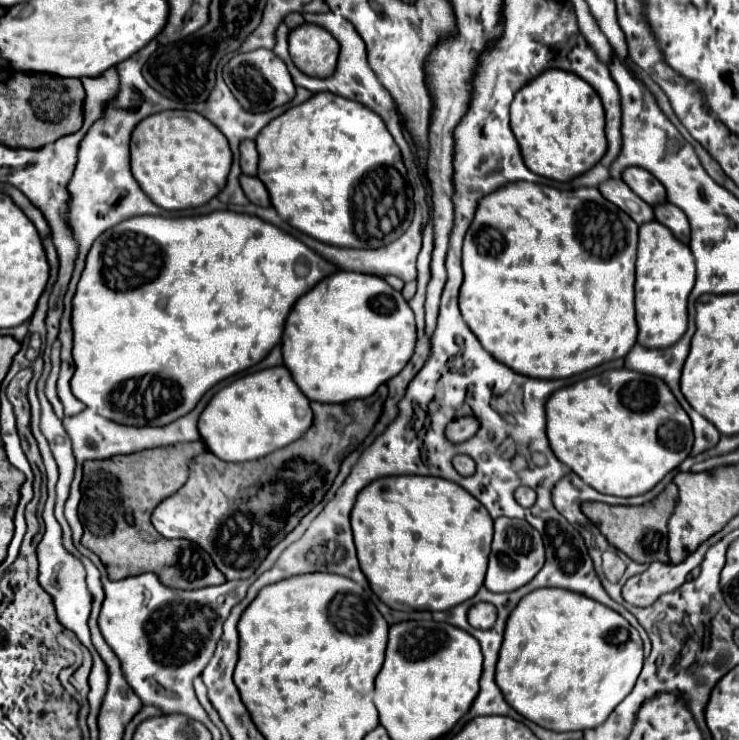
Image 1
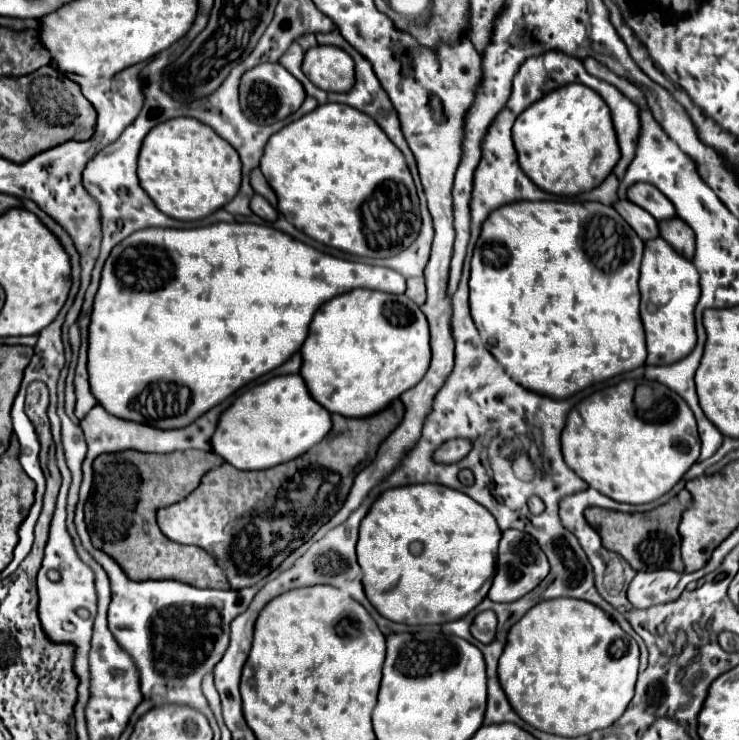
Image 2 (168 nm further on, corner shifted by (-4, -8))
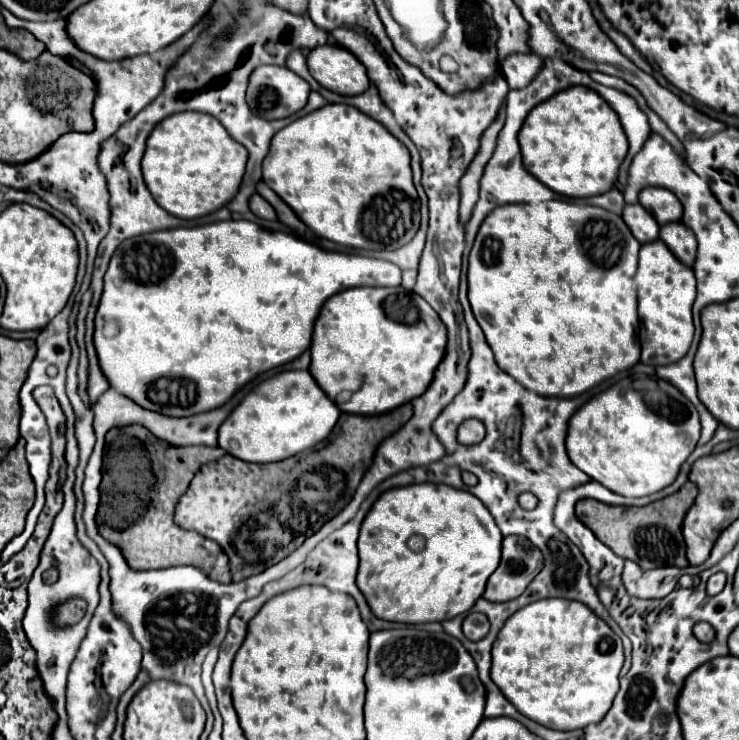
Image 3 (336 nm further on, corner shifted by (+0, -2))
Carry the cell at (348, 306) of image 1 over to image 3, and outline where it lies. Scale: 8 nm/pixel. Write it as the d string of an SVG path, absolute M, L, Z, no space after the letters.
M356 287L324 303L314 325L310 373L344 413L382 415L430 387L446 349L446 327L418 293L402 287Z

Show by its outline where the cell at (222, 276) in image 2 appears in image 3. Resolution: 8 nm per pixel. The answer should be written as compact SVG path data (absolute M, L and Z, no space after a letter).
M252 221L154 231L126 239L112 255L96 311L94 345L112 389L130 395L144 409L190 417L224 405L260 373L300 357L310 347L318 313L332 295L358 285L396 287L400 281L400 267L394 263L324 251L290 233L266 231Z

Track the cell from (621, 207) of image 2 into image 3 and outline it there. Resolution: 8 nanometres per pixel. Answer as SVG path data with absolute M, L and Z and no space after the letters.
M640 203L636 205L626 205L622 211L622 219L628 225L628 229L632 231L632 235L644 245L644 243L652 243L658 239L658 229L660 225L656 223L656 219L652 219L652 215L648 211L644 211L644 207Z

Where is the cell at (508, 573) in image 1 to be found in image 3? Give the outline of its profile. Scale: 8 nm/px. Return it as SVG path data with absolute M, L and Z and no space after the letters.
M504 537L502 541L502 561L498 569L490 575L484 599L492 603L502 603L520 597L528 583L540 573L542 555L524 537Z

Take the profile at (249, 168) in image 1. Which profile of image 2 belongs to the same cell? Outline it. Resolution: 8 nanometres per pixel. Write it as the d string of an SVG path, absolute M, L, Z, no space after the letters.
M258 167L252 169L252 173L250 173L250 185L252 185L252 189L254 189L258 195L266 197L266 199L276 207L276 195L272 193L272 187L266 183L266 179L264 179L264 175L262 175L262 171L260 171Z

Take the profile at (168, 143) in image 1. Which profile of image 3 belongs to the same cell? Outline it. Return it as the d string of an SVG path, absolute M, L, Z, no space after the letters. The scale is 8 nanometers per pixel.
M186 111L170 115L154 127L146 143L142 173L160 207L180 219L196 219L214 213L234 199L246 173L246 161L246 147L236 143L216 117Z

